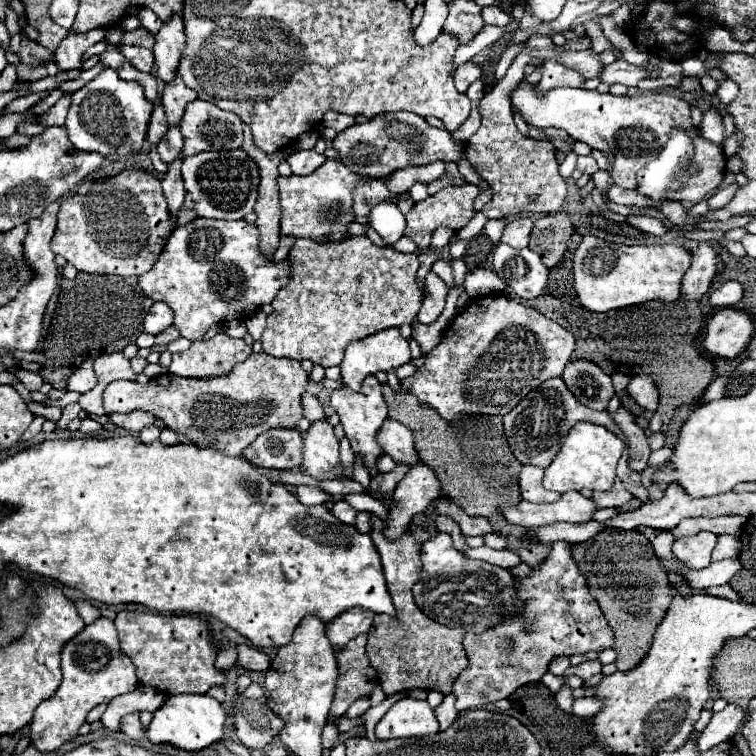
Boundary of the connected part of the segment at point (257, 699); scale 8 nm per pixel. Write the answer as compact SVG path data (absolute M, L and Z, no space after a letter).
M252 682L236 700L236 736L238 740L252 748L260 750L272 742L280 732L284 722L268 708L266 694L260 684Z

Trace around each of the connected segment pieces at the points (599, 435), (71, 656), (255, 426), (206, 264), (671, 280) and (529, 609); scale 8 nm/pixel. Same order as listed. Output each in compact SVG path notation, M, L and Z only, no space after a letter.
M578 422L568 432L560 452L552 460L552 464L544 470L544 488L554 492L570 492L570 490L610 490L610 486L616 480L616 464L626 448L626 442L618 438L614 432L610 432L604 426L592 424L592 422Z
M98 618L92 624L84 626L80 634L62 646L62 684L54 692L52 698L40 702L30 722L32 744L40 752L50 752L60 748L64 742L74 740L78 736L78 728L86 722L86 714L102 704L110 702L116 696L128 694L138 686L138 678L134 672L132 660L120 652L116 626L108 618Z
M266 352L260 354L250 354L246 362L234 366L234 370L228 376L218 376L218 378L180 378L170 372L160 374L152 378L148 384L138 384L138 382L112 382L104 390L104 410L107 415L114 412L134 412L134 410L146 410L160 418L170 430L180 432L186 436L190 442L198 446L208 446L216 448L226 456L240 456L246 446L250 446L262 432L270 428L296 428L298 420L302 418L302 404L300 396L306 390L308 384L308 374L300 368L298 360L292 358L276 358Z
M196 218L186 226L176 226L158 262L146 274L138 276L138 286L154 302L166 302L174 312L174 326L188 340L200 340L212 324L246 320L264 304L272 304L282 286L290 282L290 258L274 262L258 250L258 226L246 220L206 220Z
M584 236L574 252L574 290L580 304L590 312L608 312L624 306L662 298L672 302L680 294L680 282L690 266L690 252L676 244L624 246Z
M554 542L552 552L542 566L532 570L532 576L518 580L518 598L526 602L522 614L482 634L466 634L464 648L470 664L452 686L458 712L486 708L508 698L524 684L540 680L548 672L550 660L556 656L586 654L590 650L602 652L612 648L614 632L610 630L598 602L590 596L584 576L574 564L570 542Z

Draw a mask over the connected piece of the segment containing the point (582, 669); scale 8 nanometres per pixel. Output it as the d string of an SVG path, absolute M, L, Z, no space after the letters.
M598 660L594 661L586 661L577 666L573 666L568 668L566 672L564 672L563 676L572 676L576 675L582 678L584 681L590 679L590 677L602 672L602 664Z

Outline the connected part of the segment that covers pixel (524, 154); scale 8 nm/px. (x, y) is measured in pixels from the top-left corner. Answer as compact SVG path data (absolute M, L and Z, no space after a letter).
M518 54L510 64L506 76L488 92L478 104L482 124L478 132L464 144L470 164L484 176L492 188L492 200L486 204L488 218L512 218L520 212L558 212L566 198L566 182L558 174L558 162L554 156L554 144L548 140L534 140L518 132L512 108L510 94L524 78L526 64L540 64L542 60L530 58L530 54Z

